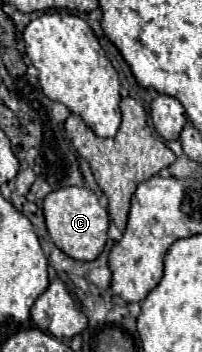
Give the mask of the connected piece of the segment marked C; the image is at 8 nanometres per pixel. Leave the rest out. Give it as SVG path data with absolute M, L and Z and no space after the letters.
M65 187L49 193L43 201L47 231L53 243L75 261L93 261L107 243L109 213L99 205L97 195L85 187Z

